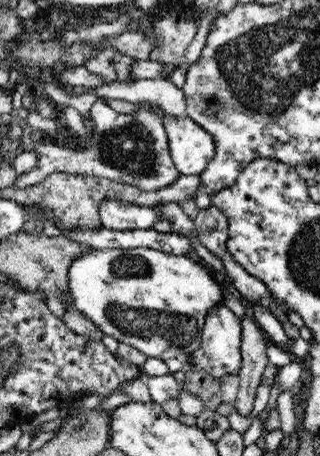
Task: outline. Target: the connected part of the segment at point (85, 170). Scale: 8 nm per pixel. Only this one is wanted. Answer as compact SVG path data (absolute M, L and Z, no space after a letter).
M100 98L91 108L89 116L95 123L95 133L91 133L96 140L91 141L85 148L73 150L60 145L55 138L45 135L39 142L34 143L34 149L40 154L36 167L28 173L16 177L18 188L41 183L51 173L67 173L73 176L105 177L110 180L132 185L134 188L142 189L143 192L159 192L160 189L171 187L175 184L181 173L177 170L169 152L168 134L166 133L161 113L150 105L142 105L139 113L135 115L121 115L106 104L105 98Z

